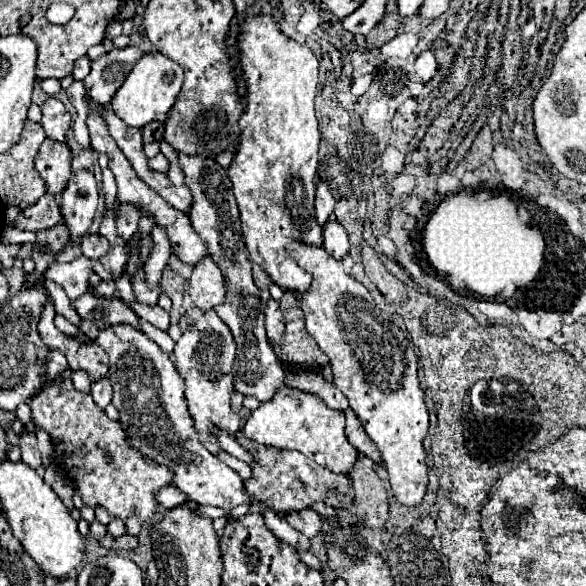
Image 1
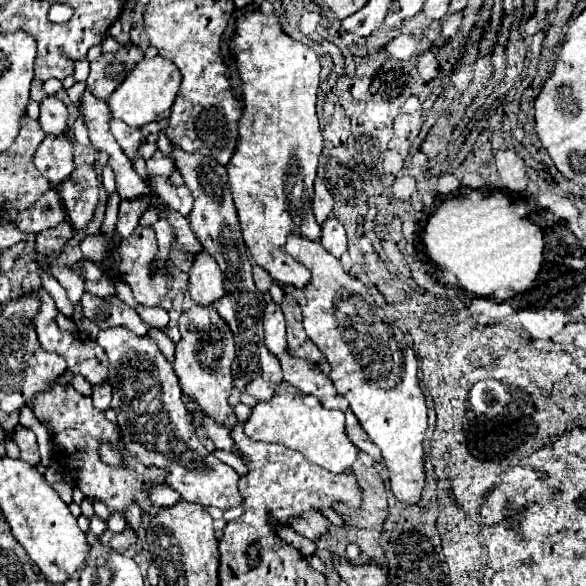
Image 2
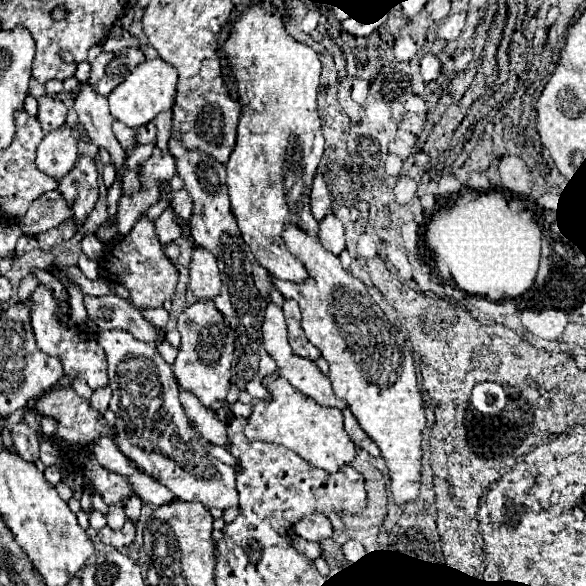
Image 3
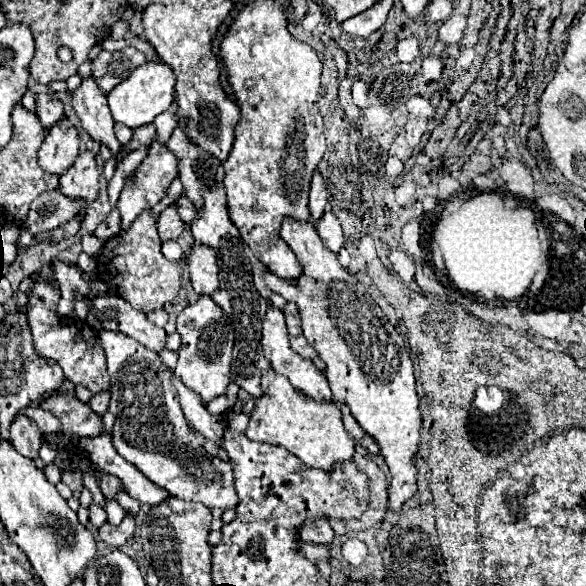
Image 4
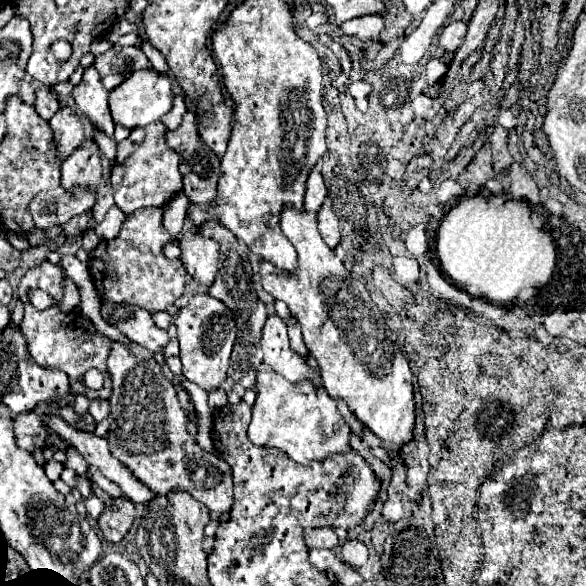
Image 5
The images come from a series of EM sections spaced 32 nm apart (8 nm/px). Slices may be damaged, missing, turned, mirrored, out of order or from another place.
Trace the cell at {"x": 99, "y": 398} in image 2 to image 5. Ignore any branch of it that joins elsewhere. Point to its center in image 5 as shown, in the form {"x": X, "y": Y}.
{"x": 100, "y": 408}

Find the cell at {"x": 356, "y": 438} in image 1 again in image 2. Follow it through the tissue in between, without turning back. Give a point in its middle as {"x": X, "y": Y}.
{"x": 355, "y": 432}

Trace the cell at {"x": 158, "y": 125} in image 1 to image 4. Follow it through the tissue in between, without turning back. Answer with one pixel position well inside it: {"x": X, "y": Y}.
{"x": 144, "y": 135}

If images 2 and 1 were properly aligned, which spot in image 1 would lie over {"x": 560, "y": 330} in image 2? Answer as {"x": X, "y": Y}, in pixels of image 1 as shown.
{"x": 560, "y": 330}

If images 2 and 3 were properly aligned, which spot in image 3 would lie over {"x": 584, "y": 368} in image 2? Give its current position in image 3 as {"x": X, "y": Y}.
{"x": 584, "y": 368}

